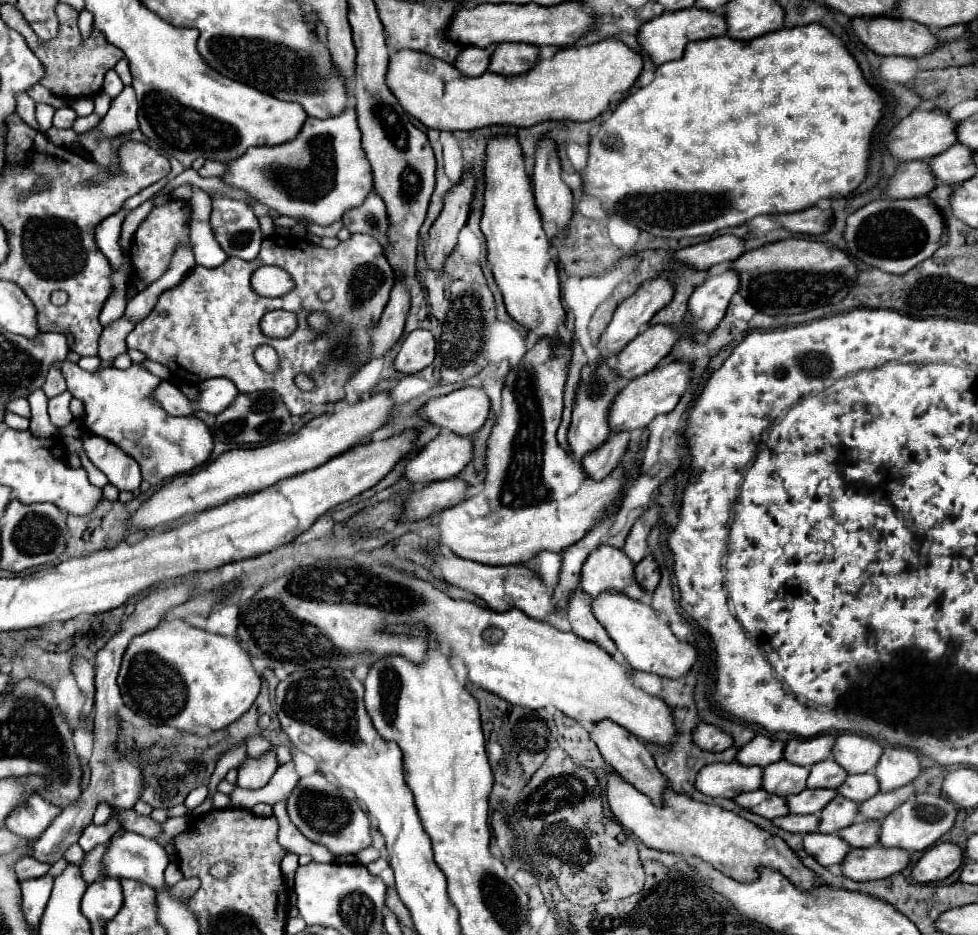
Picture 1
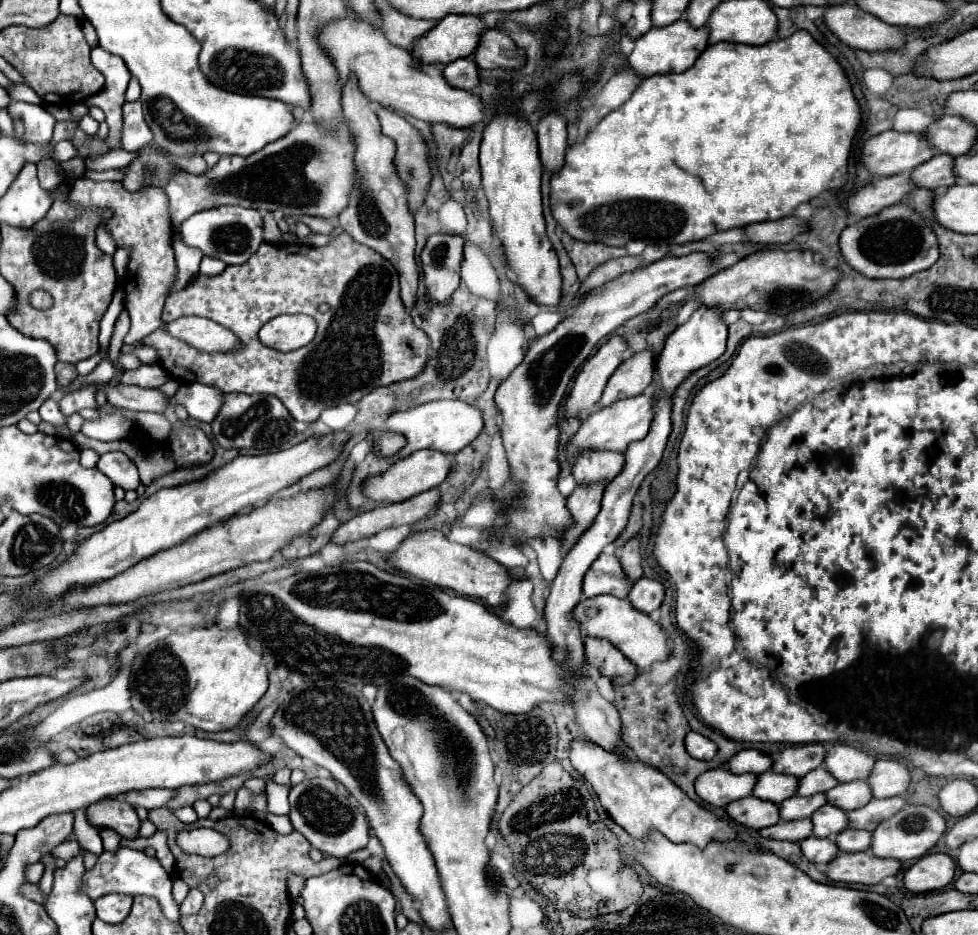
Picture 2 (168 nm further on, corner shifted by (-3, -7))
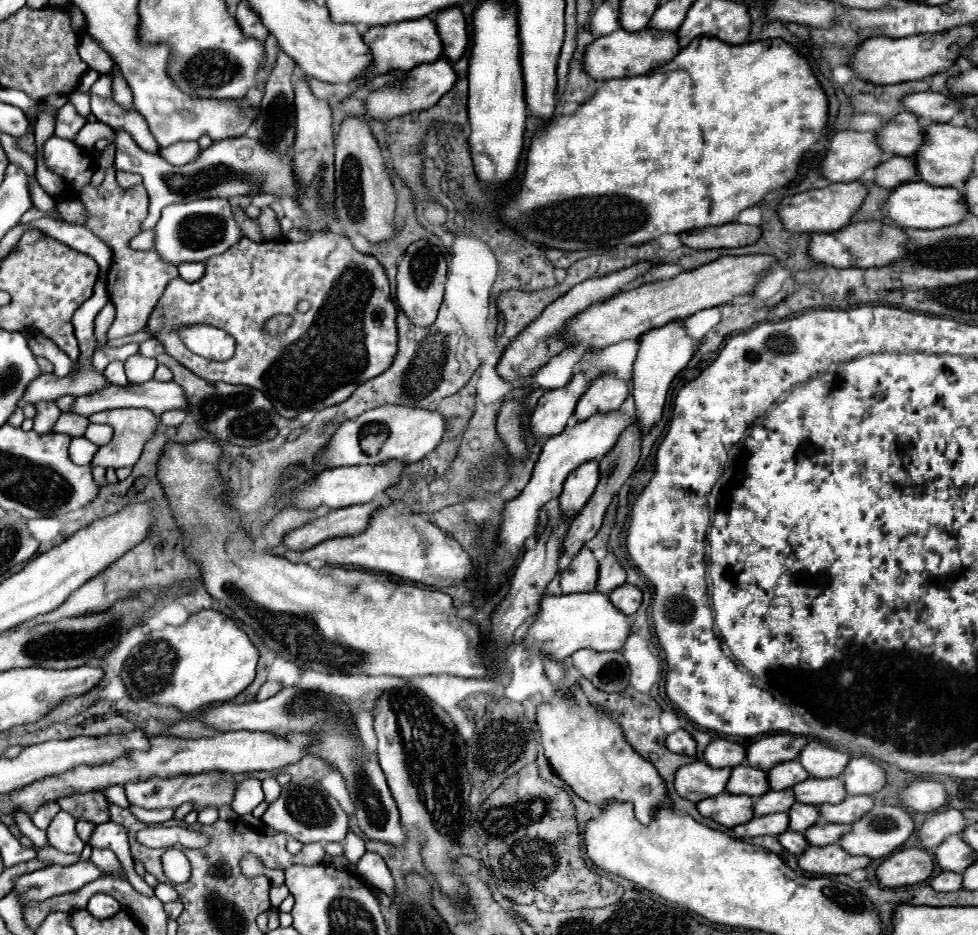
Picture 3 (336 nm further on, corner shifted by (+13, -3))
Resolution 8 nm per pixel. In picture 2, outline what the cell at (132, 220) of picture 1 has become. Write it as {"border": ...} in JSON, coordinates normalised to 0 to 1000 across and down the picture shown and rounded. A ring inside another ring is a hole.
{"border":[[[119,266],[119,271],[117,271],[117,286],[119,286],[121,296],[127,296],[127,292],[129,292],[129,283],[131,283],[131,277],[133,277],[131,266]]]}

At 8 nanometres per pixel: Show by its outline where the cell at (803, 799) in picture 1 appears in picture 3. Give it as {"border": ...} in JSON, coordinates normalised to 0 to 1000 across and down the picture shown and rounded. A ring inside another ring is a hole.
{"border":[[[810,844],[785,846],[783,850],[779,850],[771,857],[771,870],[773,872],[785,872],[785,870],[796,870],[796,867],[806,867],[812,857],[814,855],[812,855]]]}

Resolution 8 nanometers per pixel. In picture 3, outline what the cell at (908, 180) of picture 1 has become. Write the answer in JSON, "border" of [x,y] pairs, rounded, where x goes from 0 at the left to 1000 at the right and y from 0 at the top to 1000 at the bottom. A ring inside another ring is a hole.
{"border":[[[879,194],[871,196],[849,196],[843,202],[832,202],[824,206],[816,206],[810,211],[802,211],[796,219],[796,230],[806,247],[814,249],[836,249],[836,247],[857,247],[865,243],[871,230],[879,224],[888,209],[888,202]]]}

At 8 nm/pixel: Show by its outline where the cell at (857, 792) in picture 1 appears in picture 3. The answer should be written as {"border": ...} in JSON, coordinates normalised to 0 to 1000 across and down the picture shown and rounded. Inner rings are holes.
{"border":[[[828,831],[816,840],[812,840],[814,857],[826,859],[826,861],[840,861],[836,857],[847,857],[847,859],[859,859],[865,855],[865,844],[859,833],[834,833]]]}

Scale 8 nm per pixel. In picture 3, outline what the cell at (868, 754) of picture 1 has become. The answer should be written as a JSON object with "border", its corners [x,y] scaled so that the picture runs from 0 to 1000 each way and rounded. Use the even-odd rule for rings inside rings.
{"border":[[[828,793],[816,812],[830,831],[857,831],[865,822],[869,807],[838,793]]]}

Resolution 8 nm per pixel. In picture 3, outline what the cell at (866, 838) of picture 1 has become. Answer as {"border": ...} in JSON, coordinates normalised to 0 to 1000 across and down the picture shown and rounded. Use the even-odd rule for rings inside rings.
{"border":[[[834,880],[830,882],[822,893],[826,897],[828,904],[851,904],[851,902],[857,902],[867,889],[871,887],[871,882],[853,882],[853,880]]]}

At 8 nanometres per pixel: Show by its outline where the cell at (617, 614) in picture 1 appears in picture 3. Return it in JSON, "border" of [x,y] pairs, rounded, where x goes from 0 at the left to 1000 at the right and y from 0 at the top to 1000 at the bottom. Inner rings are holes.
{"border":[[[611,632],[585,636],[556,636],[550,660],[540,673],[536,686],[548,701],[564,701],[571,707],[583,703],[587,696],[603,692],[607,696],[636,696],[646,677],[642,658],[628,651],[624,641]]]}

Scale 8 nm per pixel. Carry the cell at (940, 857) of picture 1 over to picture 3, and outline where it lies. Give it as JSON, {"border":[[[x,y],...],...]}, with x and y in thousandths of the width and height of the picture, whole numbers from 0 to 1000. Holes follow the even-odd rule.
{"border":[[[920,908],[900,923],[896,936],[902,949],[918,951],[947,942],[953,929],[955,917],[947,908]]]}

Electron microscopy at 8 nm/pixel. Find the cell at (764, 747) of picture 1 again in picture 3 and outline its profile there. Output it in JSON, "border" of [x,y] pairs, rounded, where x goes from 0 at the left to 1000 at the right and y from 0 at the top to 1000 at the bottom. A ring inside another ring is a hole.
{"border":[[[730,790],[722,803],[720,803],[722,814],[757,814],[757,816],[724,816],[728,820],[755,820],[763,814],[763,801],[755,795],[742,793],[742,790]]]}

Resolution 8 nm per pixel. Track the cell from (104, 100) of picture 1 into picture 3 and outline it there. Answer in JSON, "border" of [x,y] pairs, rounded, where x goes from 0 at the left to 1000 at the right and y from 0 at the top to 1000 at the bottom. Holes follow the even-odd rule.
{"border":[[[101,129],[90,130],[82,138],[82,142],[78,147],[78,155],[82,155],[84,159],[96,159],[96,153],[100,149],[110,150],[110,147],[115,147],[115,144],[118,144],[117,140],[108,133]]]}

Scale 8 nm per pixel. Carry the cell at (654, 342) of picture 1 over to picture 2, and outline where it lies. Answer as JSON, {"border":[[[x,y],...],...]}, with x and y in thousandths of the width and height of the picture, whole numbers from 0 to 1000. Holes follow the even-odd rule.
{"border":[[[665,373],[646,380],[624,403],[624,407],[616,420],[613,433],[620,435],[632,427],[656,422],[658,416],[667,410],[667,397],[669,397],[669,382],[667,382]]]}

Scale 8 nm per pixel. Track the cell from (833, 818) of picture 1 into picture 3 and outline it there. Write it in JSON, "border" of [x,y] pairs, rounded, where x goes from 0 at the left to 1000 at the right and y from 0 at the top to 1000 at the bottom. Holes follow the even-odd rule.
{"border":[[[812,859],[808,865],[808,887],[822,891],[826,884],[830,884],[830,880],[834,880],[838,876],[838,867],[836,863],[824,861],[824,859]]]}

